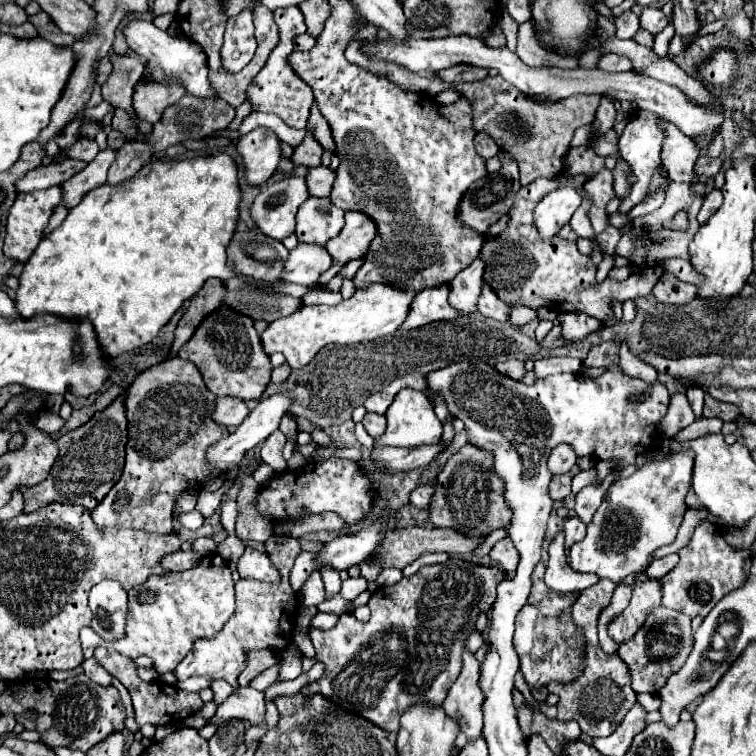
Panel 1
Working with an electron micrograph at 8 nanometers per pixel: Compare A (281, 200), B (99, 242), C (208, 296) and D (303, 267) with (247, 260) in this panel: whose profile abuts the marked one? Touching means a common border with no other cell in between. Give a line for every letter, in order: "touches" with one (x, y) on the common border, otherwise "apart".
A: touches (271, 237)
B: touches (241, 273)
C: apart
D: touches (283, 264)

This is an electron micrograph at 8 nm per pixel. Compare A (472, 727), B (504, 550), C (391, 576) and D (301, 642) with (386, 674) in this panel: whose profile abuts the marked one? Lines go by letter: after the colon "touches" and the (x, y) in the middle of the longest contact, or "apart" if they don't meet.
A: touches (455, 680)
B: touches (501, 568)
C: touches (389, 584)
D: touches (313, 645)

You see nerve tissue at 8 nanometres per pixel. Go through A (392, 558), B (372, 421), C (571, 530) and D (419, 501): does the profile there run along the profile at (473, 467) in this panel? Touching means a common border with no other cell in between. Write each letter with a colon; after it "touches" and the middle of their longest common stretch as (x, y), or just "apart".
A: touches (458, 531)
B: apart
C: apart
D: touches (431, 498)

